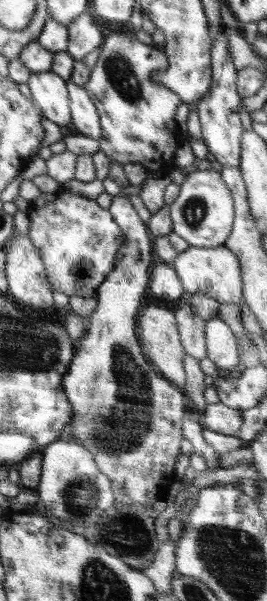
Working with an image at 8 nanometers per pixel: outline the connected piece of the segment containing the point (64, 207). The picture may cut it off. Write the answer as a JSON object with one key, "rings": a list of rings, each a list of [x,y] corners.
{"rings":[[[59,190],[55,194],[41,193],[38,198],[30,201],[26,213],[30,219],[28,237],[42,257],[52,291],[62,292],[69,297],[95,297],[98,287],[115,267],[118,249],[125,238],[111,212],[100,207],[95,200]]]}

